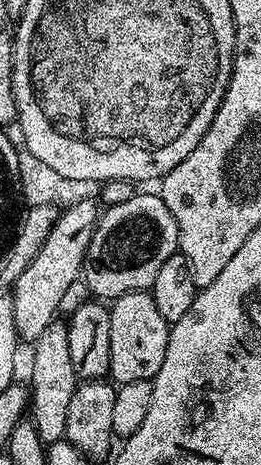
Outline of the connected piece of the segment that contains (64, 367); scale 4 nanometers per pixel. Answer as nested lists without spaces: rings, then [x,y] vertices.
[[[54,320],[39,336],[39,340],[33,343],[35,350],[35,370],[31,381],[31,421],[37,430],[41,441],[45,444],[62,441],[67,428],[67,408],[71,404],[71,396],[77,390],[79,379],[75,368],[71,364],[71,351],[67,348],[68,325],[64,321]]]

